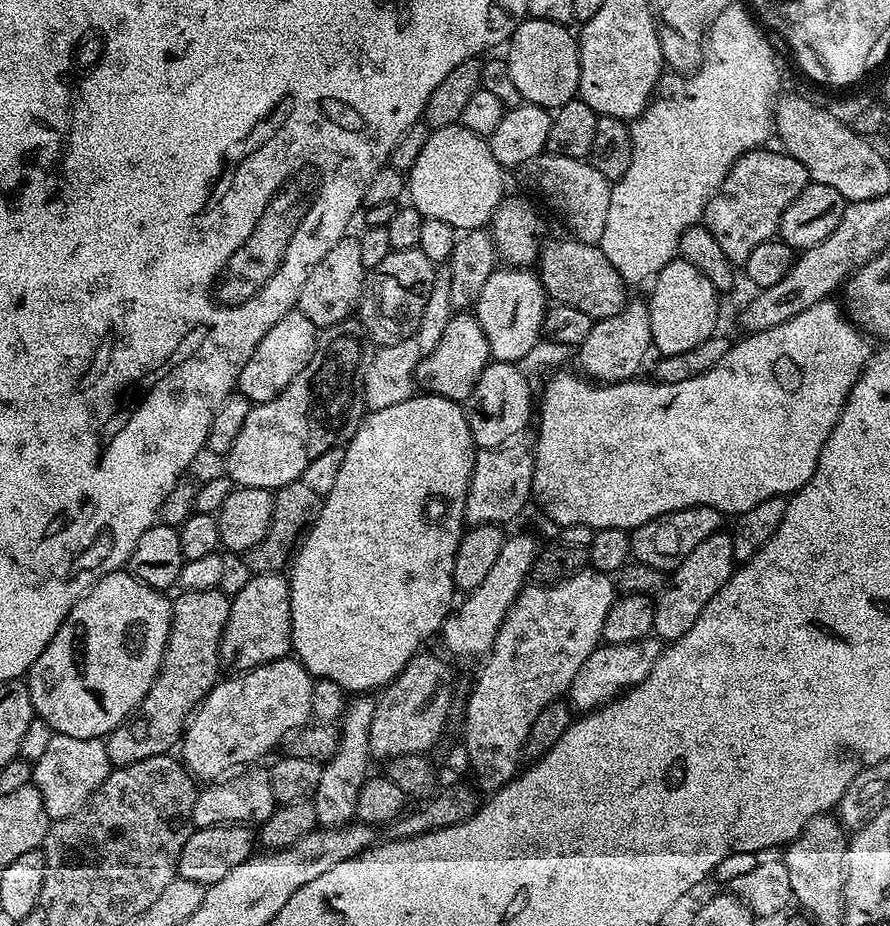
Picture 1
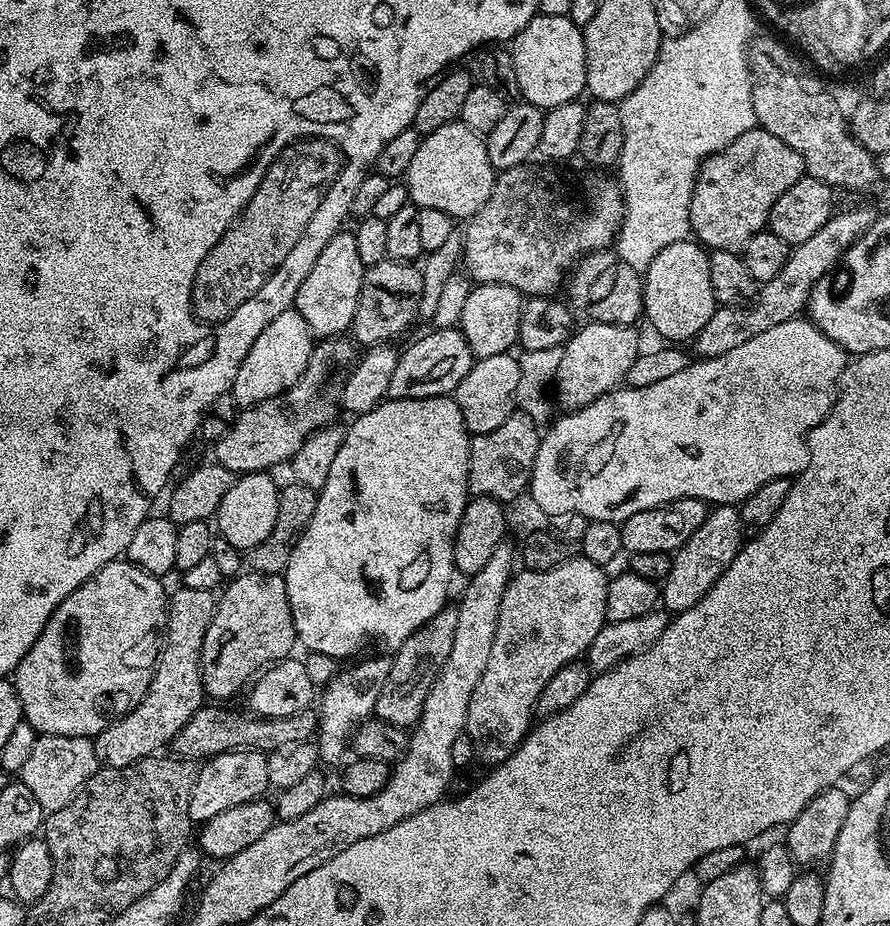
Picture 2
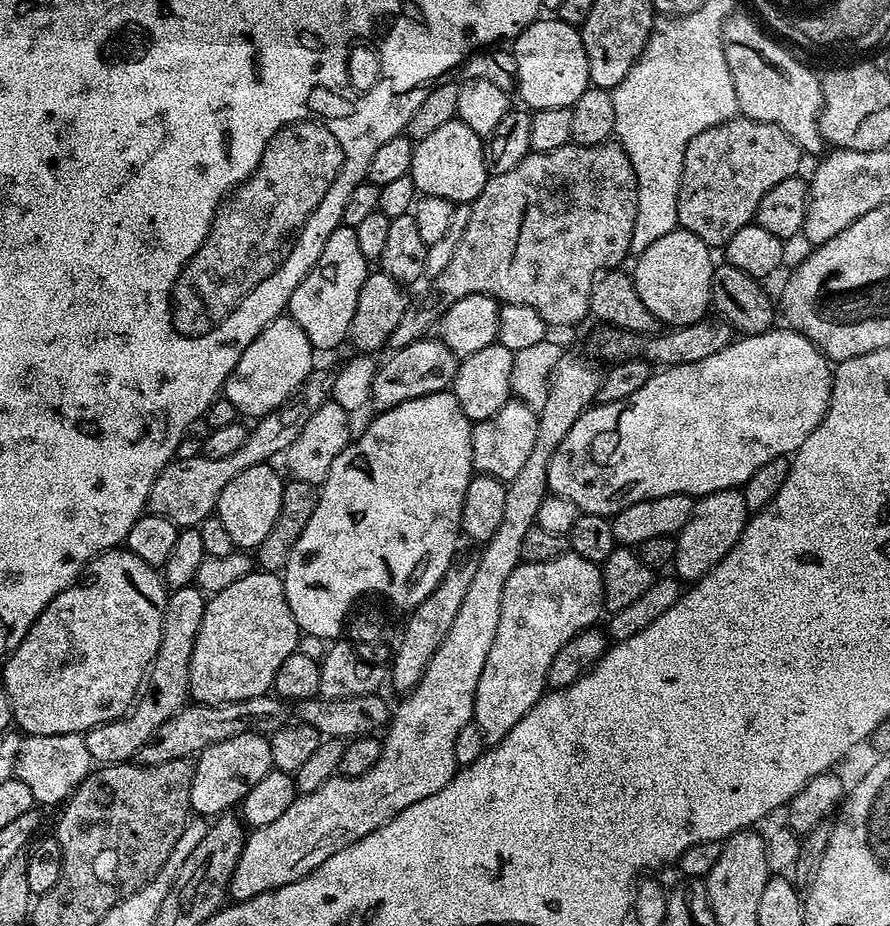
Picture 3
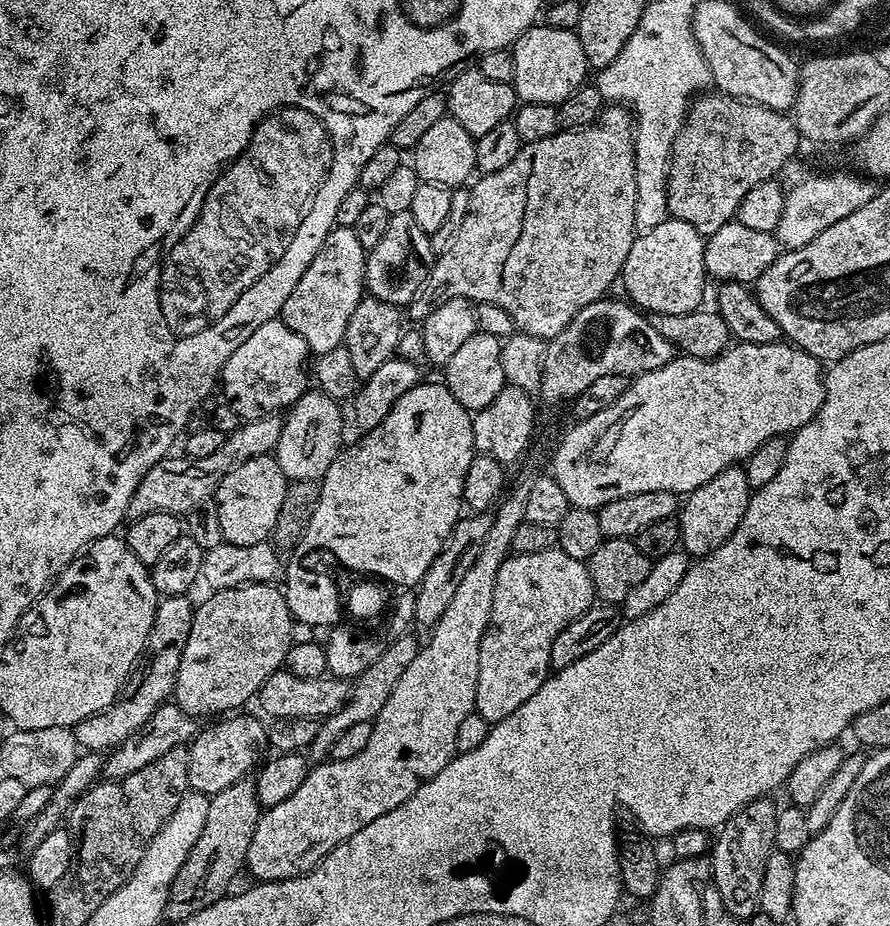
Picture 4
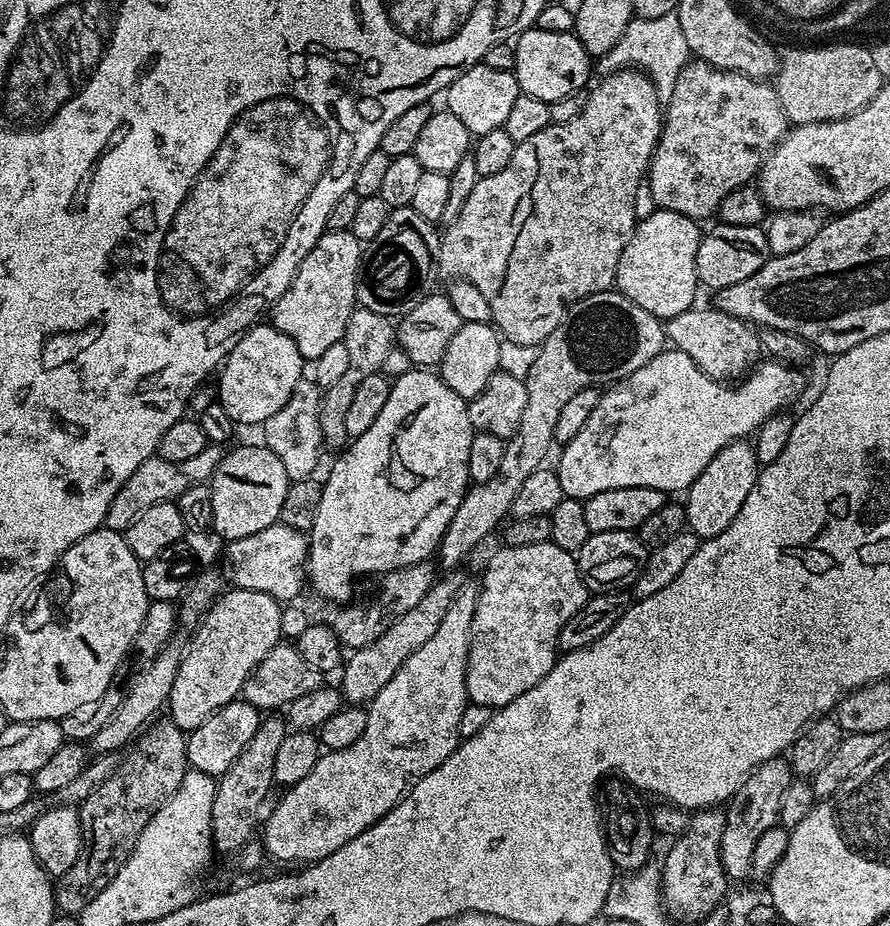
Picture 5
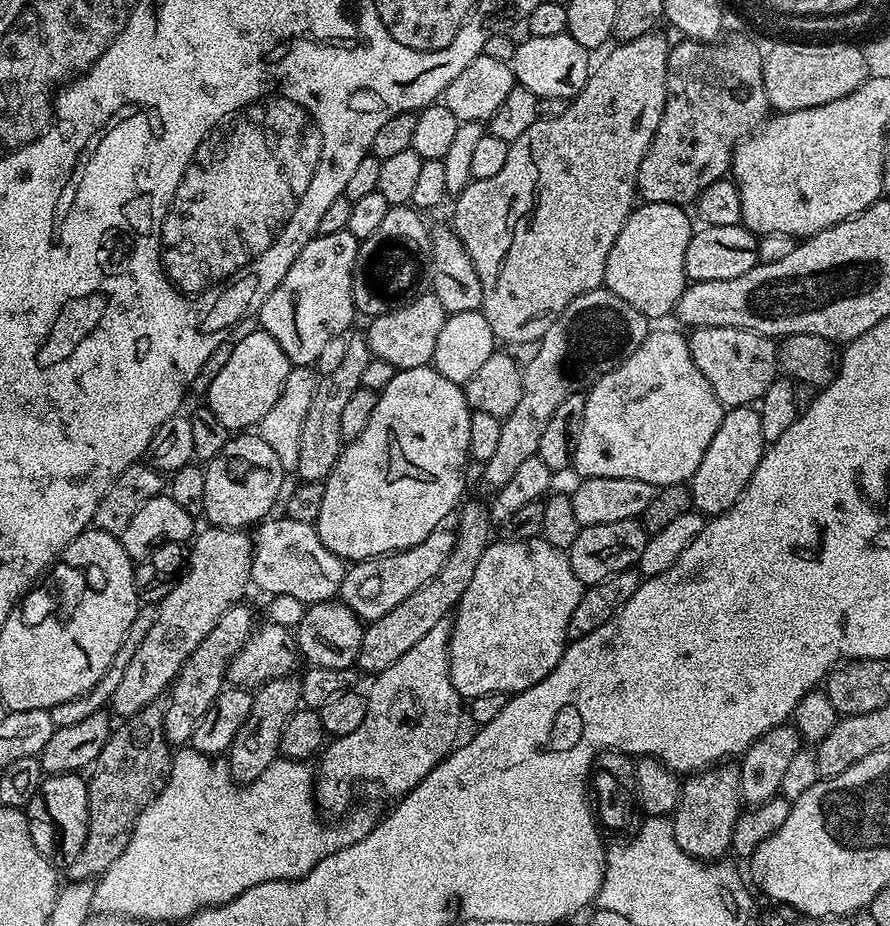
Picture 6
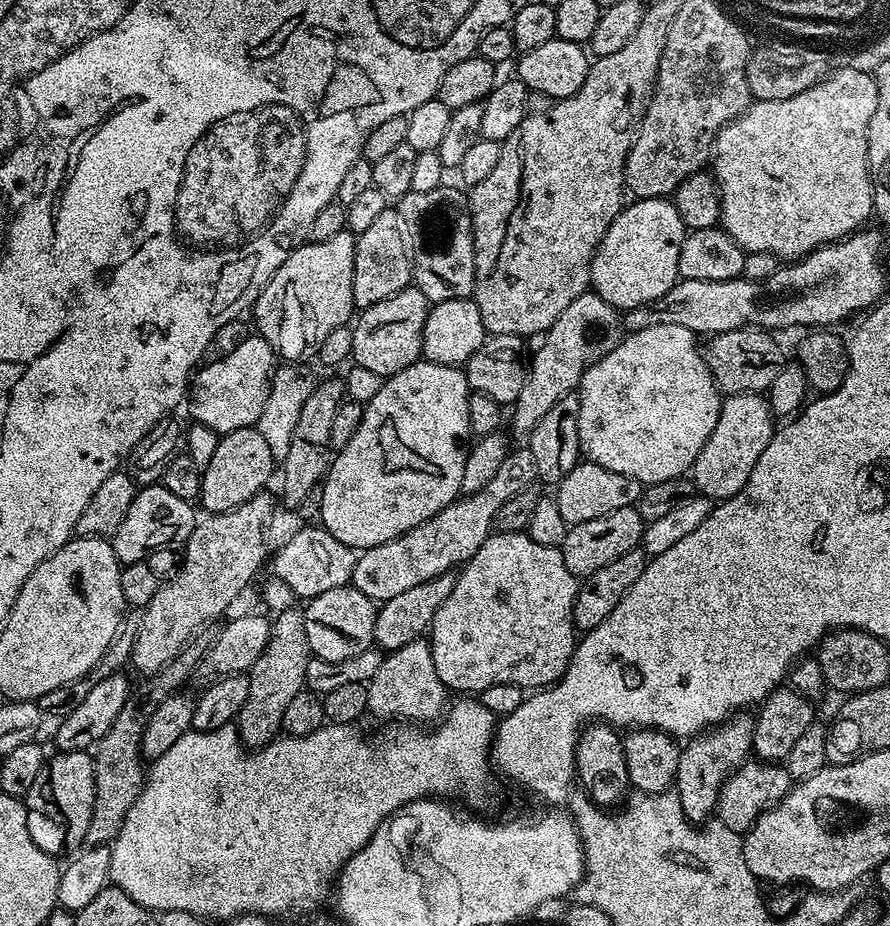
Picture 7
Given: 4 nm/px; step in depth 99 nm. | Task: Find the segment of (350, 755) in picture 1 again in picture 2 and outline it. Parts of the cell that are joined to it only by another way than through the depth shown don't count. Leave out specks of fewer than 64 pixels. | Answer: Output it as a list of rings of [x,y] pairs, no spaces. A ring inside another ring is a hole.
[[[386,655],[377,660],[364,660],[353,668],[341,667],[336,676],[322,688],[318,696],[318,747],[321,765],[339,765],[345,759],[344,751],[349,751],[353,732],[376,711],[378,694],[382,694],[382,685],[386,682],[386,674],[390,674],[391,665],[391,659]]]

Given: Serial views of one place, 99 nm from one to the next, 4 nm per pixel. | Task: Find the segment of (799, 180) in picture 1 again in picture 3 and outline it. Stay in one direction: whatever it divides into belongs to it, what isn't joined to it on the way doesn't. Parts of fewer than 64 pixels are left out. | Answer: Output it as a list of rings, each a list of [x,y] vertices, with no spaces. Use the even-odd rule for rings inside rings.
[[[737,118],[702,130],[702,134],[690,138],[682,162],[678,190],[679,227],[685,228],[690,234],[698,234],[698,238],[702,238],[702,242],[709,246],[727,244],[734,234],[738,234],[738,230],[742,230],[742,226],[755,221],[758,202],[762,202],[762,194],[766,194],[766,190],[771,190],[778,186],[778,182],[801,171],[800,158],[802,151],[794,137],[786,130],[766,122]]]

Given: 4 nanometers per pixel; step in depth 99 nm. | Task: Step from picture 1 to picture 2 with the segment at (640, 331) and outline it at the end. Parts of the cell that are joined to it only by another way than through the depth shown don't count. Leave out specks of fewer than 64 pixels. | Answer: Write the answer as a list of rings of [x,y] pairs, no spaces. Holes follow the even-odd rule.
[[[591,322],[585,325],[585,328],[577,327],[562,345],[562,362],[558,365],[554,381],[554,400],[559,407],[560,404],[564,407],[565,413],[585,408],[607,392],[621,387],[626,370],[630,370],[642,351],[635,327]]]

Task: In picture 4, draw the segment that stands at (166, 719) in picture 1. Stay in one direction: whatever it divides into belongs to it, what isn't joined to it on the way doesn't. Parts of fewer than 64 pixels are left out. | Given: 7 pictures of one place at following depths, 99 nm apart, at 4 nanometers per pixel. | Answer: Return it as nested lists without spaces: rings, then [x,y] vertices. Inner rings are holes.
[[[191,595],[165,596],[157,603],[154,626],[148,635],[144,652],[128,676],[120,699],[110,707],[78,722],[71,728],[77,745],[84,752],[113,752],[130,734],[134,734],[175,693],[178,666],[182,666],[182,650],[190,639],[190,626],[194,622],[194,600]]]

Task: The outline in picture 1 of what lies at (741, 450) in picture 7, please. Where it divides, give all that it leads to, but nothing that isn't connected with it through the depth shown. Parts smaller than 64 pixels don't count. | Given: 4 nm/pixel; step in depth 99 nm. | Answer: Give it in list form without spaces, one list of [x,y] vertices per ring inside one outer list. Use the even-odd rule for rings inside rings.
[[[727,531],[715,532],[710,534],[710,538],[698,542],[698,546],[686,554],[684,561],[672,569],[664,589],[655,597],[653,633],[665,642],[682,638],[682,634],[686,634],[686,630],[698,622],[698,614],[702,614],[706,602],[710,602],[710,598],[714,598],[714,594],[726,586],[736,563],[732,537]]]

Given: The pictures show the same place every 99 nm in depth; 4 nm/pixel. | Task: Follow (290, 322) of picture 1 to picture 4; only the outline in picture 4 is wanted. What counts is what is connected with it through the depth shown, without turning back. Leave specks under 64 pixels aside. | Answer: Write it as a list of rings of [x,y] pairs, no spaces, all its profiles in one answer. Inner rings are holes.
[[[277,318],[266,322],[258,326],[234,354],[230,354],[221,370],[219,383],[222,388],[224,384],[223,403],[230,405],[241,421],[283,413],[309,387],[309,373],[308,376],[304,373],[307,364],[309,367],[310,353],[306,342],[302,342],[283,320]]]

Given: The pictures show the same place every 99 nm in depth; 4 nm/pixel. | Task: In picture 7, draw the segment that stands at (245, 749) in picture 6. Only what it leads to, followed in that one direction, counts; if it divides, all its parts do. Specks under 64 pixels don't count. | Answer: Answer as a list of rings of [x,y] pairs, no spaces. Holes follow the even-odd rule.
[[[293,606],[277,613],[271,625],[271,638],[266,650],[247,675],[246,702],[236,719],[240,741],[250,750],[264,747],[277,737],[287,705],[305,687],[306,665],[312,659],[306,640],[304,613],[299,607]]]

